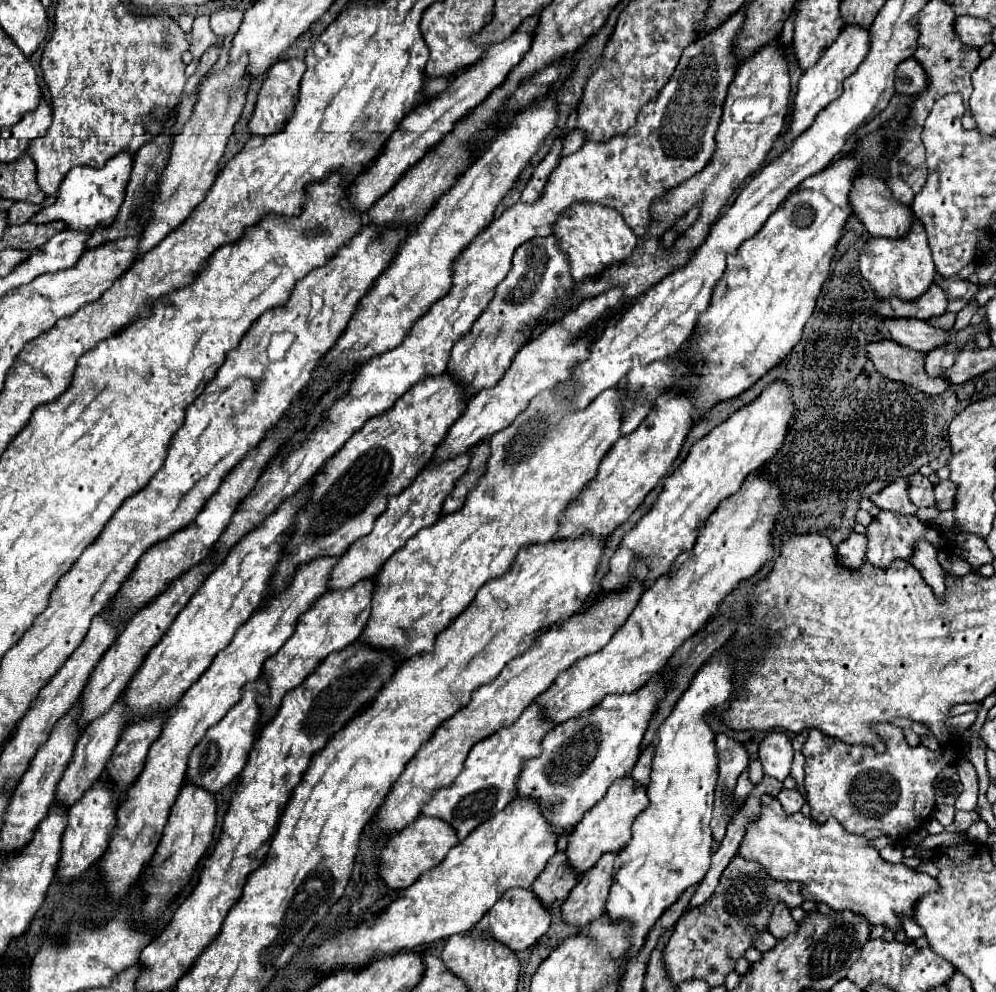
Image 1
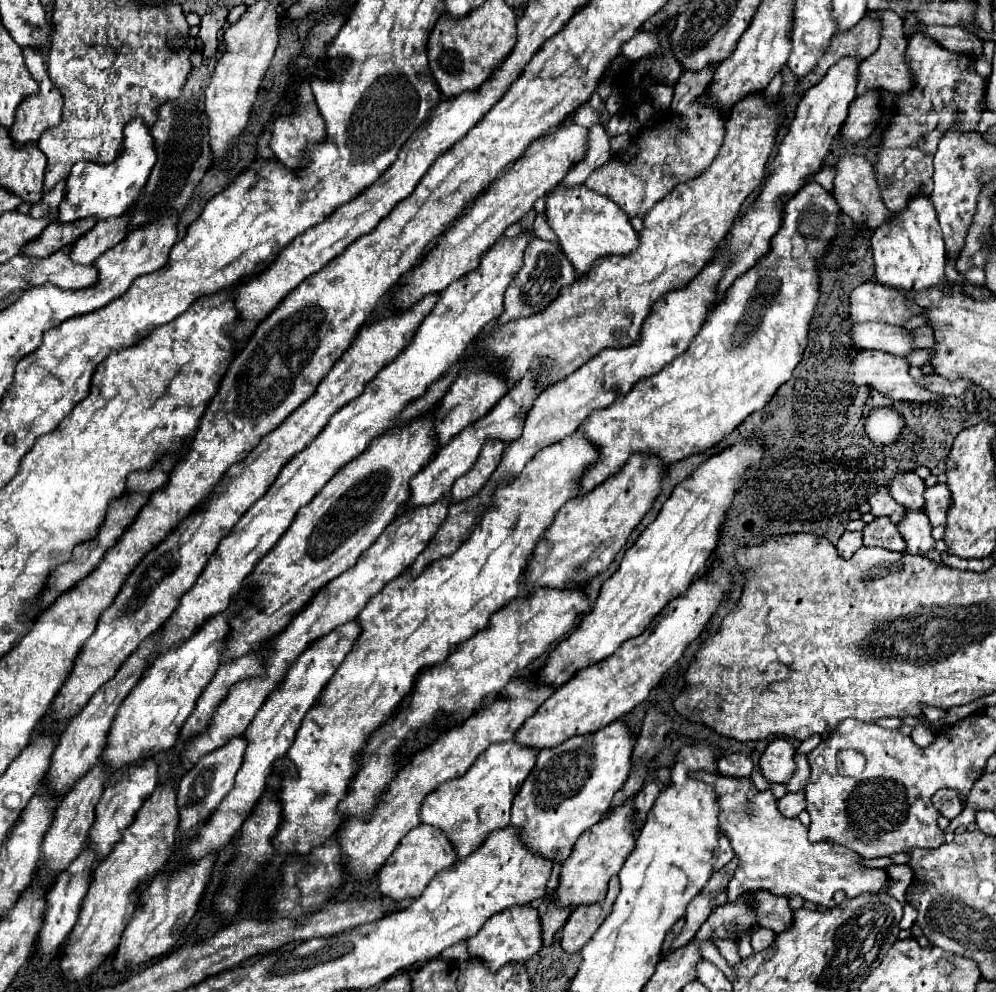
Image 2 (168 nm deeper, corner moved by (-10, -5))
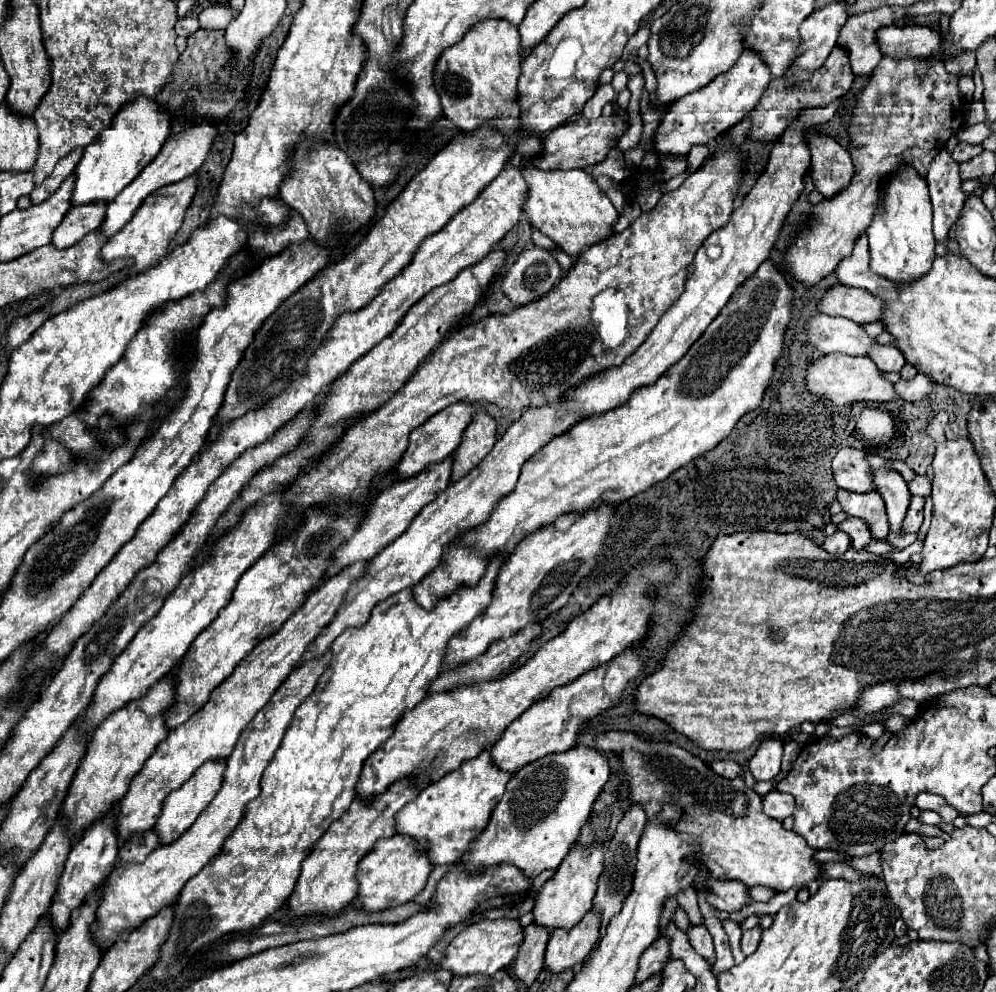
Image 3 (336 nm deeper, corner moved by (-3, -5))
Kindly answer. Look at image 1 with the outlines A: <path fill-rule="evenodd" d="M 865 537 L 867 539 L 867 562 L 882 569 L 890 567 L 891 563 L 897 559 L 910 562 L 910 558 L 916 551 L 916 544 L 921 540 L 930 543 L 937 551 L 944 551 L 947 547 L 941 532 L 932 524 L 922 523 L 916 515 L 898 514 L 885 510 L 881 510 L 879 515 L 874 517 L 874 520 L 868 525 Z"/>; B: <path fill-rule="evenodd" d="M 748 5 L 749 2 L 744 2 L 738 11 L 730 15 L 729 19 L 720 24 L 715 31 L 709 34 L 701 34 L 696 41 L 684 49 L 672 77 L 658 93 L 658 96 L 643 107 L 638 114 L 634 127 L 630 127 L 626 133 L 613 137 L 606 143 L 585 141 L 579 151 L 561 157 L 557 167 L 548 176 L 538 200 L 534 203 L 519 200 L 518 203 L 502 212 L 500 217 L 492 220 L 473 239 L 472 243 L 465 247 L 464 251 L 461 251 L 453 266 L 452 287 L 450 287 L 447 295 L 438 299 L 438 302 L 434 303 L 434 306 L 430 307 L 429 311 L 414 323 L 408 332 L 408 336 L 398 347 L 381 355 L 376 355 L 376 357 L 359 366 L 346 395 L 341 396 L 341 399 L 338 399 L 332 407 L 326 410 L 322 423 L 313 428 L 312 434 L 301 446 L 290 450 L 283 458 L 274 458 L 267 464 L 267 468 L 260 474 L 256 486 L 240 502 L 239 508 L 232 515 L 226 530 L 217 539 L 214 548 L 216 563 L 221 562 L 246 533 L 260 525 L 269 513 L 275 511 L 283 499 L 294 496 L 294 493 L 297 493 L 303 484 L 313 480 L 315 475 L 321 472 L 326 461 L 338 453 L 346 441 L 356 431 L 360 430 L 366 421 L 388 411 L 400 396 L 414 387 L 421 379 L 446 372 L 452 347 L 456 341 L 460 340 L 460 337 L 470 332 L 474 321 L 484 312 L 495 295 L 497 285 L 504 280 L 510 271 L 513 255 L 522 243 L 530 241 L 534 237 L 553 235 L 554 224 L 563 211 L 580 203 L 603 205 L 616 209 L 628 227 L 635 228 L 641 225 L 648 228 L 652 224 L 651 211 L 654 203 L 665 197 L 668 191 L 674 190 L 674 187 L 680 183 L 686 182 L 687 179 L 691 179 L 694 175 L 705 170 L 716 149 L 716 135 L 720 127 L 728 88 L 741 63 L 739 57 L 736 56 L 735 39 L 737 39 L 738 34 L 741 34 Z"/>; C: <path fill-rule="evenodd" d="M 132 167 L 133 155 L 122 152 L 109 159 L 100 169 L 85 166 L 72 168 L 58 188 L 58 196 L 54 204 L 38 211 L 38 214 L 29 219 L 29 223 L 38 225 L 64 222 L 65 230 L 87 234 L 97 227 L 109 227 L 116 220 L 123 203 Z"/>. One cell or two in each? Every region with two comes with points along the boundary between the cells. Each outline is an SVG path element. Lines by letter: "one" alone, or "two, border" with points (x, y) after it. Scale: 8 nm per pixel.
A: one
B: one
C: one

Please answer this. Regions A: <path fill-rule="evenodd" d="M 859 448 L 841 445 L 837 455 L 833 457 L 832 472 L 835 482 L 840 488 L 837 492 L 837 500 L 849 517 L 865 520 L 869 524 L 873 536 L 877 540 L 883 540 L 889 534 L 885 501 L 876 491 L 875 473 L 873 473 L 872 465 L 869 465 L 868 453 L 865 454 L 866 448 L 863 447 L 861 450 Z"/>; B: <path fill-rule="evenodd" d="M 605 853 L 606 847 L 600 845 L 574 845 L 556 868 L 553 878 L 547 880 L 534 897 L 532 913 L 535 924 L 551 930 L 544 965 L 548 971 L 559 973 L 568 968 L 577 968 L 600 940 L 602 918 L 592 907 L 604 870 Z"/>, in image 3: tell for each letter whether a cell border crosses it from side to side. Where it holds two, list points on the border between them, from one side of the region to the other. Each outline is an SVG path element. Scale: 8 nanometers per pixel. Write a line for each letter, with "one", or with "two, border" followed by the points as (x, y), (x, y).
A: two, border (840, 489), (843, 488), (857, 492), (875, 491)
B: two, border (592, 909), (589, 909), (571, 927), (555, 927), (551, 930)

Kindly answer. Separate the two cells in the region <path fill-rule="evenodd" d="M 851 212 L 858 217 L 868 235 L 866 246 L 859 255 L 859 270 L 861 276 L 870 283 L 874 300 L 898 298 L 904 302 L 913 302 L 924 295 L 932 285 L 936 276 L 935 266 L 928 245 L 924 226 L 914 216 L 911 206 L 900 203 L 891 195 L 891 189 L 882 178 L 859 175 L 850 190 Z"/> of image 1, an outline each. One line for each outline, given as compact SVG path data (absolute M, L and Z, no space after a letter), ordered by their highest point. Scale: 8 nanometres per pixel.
M859 175L851 187L849 199L851 212L863 223L865 232L871 238L900 239L906 237L917 220L911 206L894 199L891 195L891 189L882 178Z
M915 220L906 237L900 239L868 237L859 255L859 270L861 276L870 283L874 300L898 298L904 302L913 302L919 299L928 291L937 274L922 222Z

